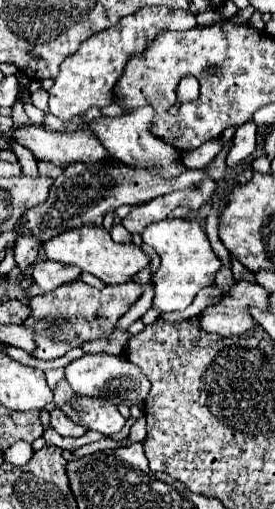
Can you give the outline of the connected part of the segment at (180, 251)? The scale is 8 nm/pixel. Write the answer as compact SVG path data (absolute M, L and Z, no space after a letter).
M161 219L157 223L151 223L143 231L143 243L153 247L157 255L161 257L159 269L153 273L153 309L157 311L183 311L195 295L213 283L217 269L221 267L219 257L213 253L207 233L201 227L197 219Z

